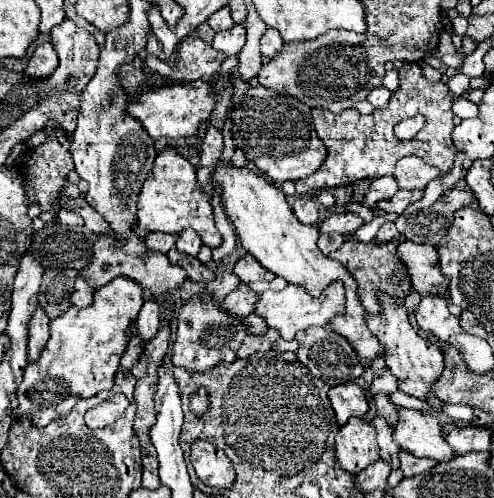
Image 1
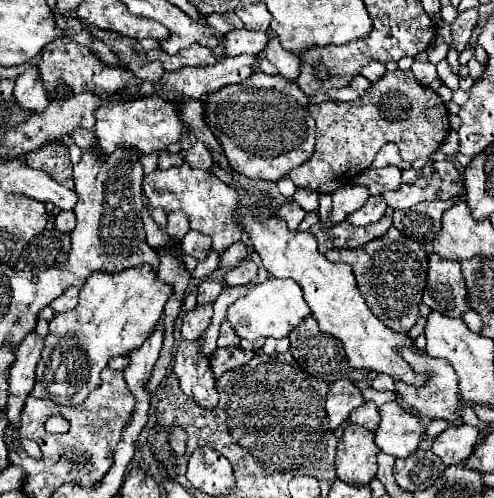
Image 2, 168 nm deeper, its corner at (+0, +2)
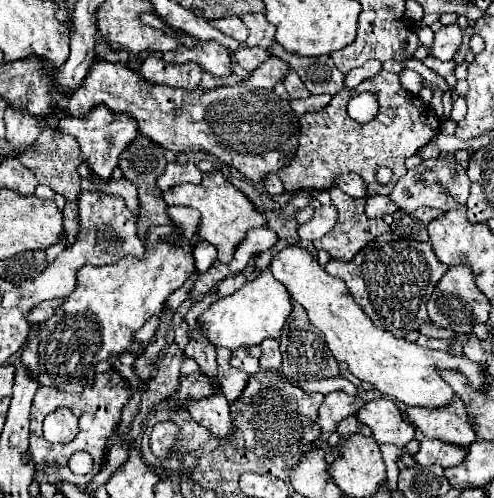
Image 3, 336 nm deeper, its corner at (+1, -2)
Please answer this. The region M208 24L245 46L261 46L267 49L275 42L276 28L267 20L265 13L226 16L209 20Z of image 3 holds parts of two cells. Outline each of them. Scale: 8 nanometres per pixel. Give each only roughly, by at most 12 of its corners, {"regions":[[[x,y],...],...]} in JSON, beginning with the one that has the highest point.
{"regions":[[[265,13],[244,14],[245,46],[273,46],[276,28]],[[239,16],[208,24],[245,45],[249,30]]]}

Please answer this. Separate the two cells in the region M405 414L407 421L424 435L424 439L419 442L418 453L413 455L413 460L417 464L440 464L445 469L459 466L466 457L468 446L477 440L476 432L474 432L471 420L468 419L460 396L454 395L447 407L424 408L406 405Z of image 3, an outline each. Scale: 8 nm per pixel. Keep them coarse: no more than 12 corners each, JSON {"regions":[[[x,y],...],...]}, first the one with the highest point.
{"regions":[[[460,396],[447,407],[406,405],[426,438],[466,449],[477,440]],[[424,437],[413,460],[420,465],[459,466],[466,448]]]}

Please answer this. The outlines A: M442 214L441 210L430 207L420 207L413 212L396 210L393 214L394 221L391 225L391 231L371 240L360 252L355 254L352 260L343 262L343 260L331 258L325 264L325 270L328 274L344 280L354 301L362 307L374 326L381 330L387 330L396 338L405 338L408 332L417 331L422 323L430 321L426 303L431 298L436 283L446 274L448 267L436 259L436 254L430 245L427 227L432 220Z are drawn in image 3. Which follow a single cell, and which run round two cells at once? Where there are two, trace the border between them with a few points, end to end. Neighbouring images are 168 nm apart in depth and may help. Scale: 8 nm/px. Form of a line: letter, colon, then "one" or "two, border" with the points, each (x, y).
A: two, border (391, 232), (405, 239), (428, 241)

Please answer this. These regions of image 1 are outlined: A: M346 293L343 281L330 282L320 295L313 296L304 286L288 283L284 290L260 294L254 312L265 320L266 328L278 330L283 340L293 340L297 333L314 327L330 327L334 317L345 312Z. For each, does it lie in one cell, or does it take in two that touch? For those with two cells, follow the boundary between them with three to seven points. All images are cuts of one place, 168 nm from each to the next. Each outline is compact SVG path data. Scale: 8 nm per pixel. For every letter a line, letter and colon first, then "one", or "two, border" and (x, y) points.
A: one

